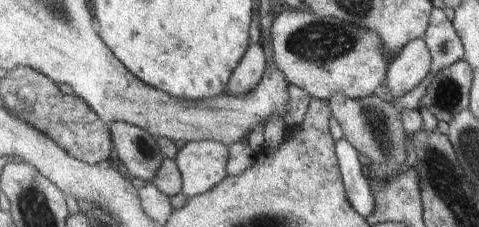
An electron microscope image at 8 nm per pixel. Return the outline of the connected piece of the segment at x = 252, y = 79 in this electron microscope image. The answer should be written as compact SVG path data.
M251 43L229 82L228 93L240 96L254 90L268 66L267 54L261 44Z

